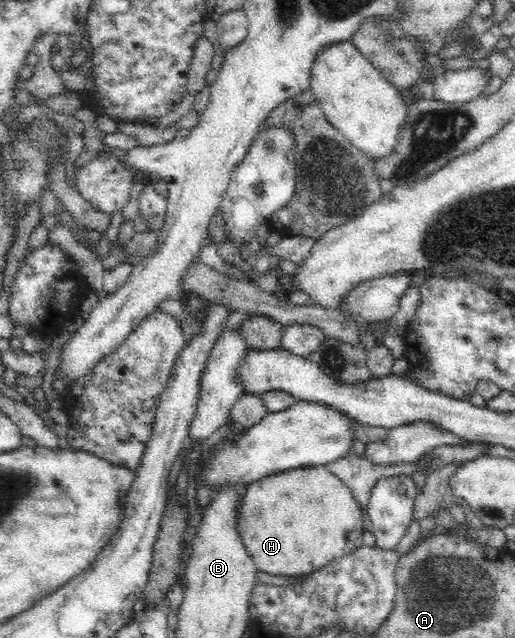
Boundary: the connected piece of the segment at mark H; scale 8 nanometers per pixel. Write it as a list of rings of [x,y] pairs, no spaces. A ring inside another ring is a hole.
[[[326,466],[299,467],[250,482],[237,508],[237,529],[261,572],[273,576],[309,575],[363,545],[367,527],[361,519],[361,509],[351,489]]]

